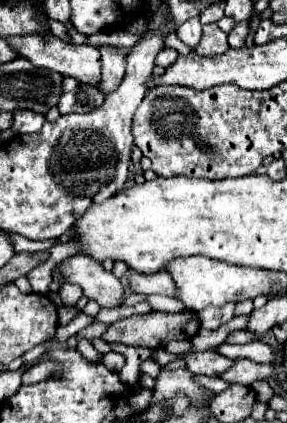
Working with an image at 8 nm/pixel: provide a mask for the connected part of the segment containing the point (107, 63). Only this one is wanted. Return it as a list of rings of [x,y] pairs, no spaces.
[[[100,46],[102,54],[102,86],[100,92],[108,94],[118,88],[126,70],[126,56],[116,46]]]

